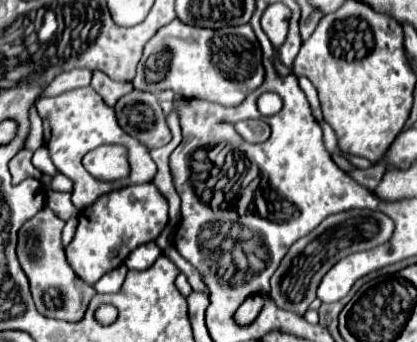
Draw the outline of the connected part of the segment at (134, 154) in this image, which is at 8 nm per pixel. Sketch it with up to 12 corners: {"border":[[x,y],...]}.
{"border":[[126,133],[130,171],[122,187],[152,181],[156,163],[138,139]]}

